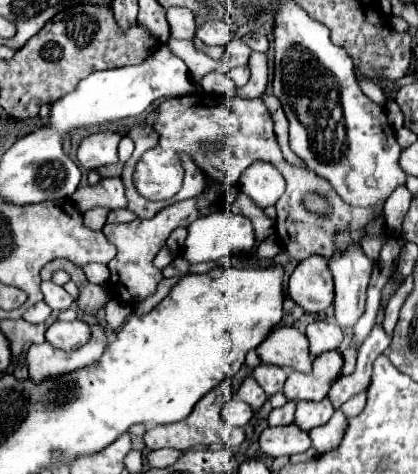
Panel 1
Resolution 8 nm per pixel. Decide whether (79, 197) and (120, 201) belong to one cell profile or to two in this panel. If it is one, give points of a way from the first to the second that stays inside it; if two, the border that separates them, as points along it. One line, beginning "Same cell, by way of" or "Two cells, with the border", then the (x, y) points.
Same cell, by way of (99, 197)

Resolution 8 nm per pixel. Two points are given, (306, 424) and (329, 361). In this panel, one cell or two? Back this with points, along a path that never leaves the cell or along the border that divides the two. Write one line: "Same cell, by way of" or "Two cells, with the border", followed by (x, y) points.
Two cells, with the border (296, 403), (300, 402), (300, 400), (319, 402), (327, 397)

